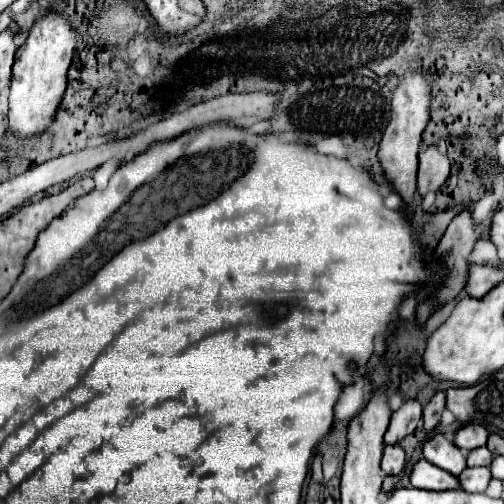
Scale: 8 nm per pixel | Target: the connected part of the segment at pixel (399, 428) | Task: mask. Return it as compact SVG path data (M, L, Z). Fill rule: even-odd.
M416 399L404 401L402 407L398 411L394 411L390 417L390 427L384 435L384 443L394 445L400 439L404 439L406 435L414 433L420 417L422 417L422 405Z

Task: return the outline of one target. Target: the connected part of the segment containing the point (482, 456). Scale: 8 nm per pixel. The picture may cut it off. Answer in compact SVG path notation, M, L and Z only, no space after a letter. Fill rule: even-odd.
M480 447L480 449L472 449L468 453L468 459L466 459L468 467L478 467L478 465L490 465L492 463L492 453L486 449L486 447Z

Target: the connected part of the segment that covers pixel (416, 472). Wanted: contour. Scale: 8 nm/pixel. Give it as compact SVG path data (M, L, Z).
M420 459L418 463L412 465L410 473L410 483L412 487L418 489L428 489L428 491L446 491L446 489L460 489L460 483L454 475L448 471L438 469L436 465L428 463L426 459Z

